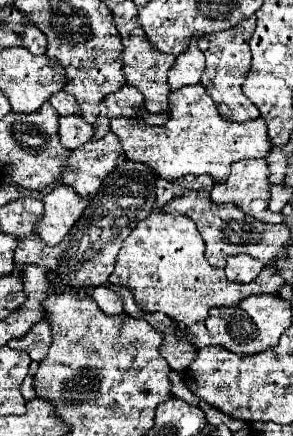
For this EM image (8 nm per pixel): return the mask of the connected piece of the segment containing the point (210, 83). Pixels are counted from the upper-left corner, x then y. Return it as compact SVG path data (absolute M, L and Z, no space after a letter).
M249 17L231 29L203 35L199 39L199 49L203 51L203 55L207 59L207 67L201 77L201 85L207 89L207 93L215 101L219 113L227 121L251 121L251 119L261 117L259 109L241 91L241 85L251 69L251 49L249 49L251 33L245 29L255 29L255 17Z

